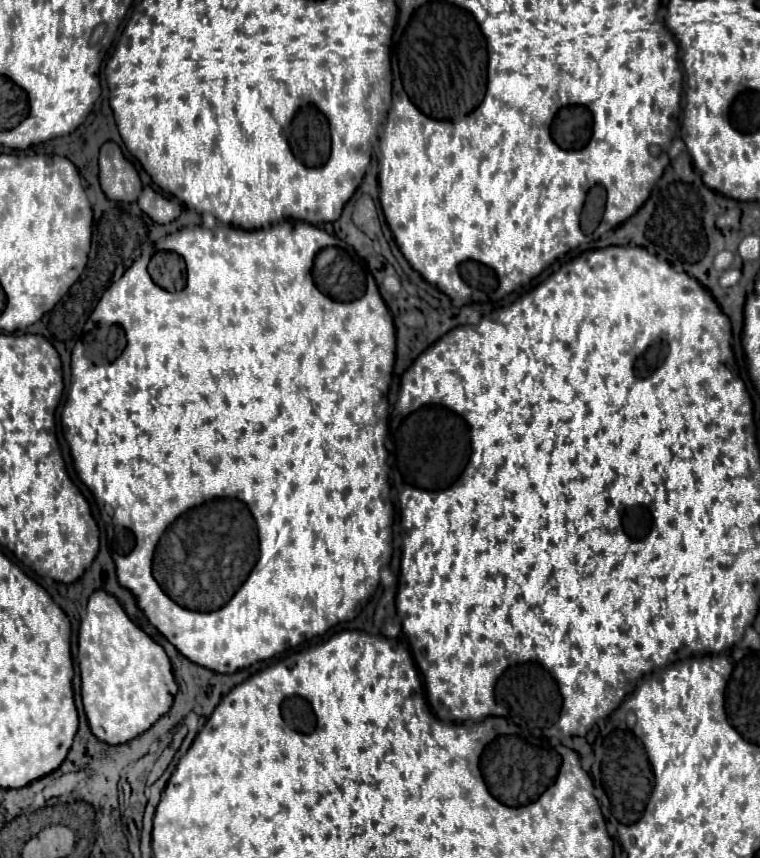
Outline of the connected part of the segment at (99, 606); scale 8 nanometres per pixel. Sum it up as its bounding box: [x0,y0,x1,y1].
[78,590,178,744]

